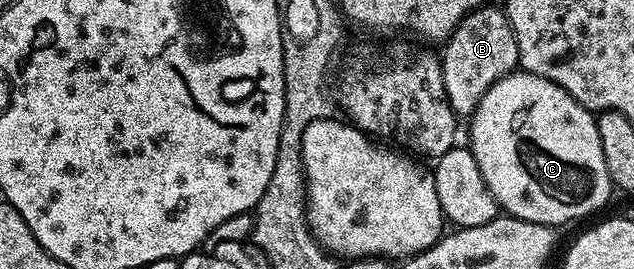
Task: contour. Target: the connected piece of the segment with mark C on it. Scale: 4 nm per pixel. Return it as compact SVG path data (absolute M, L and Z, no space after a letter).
M514 69L503 76L479 101L469 123L467 147L472 151L487 189L504 214L532 223L569 223L597 211L609 199L611 184L607 161L603 161L603 145L599 145L599 129L594 112L588 111L571 93L547 81L547 77Z

